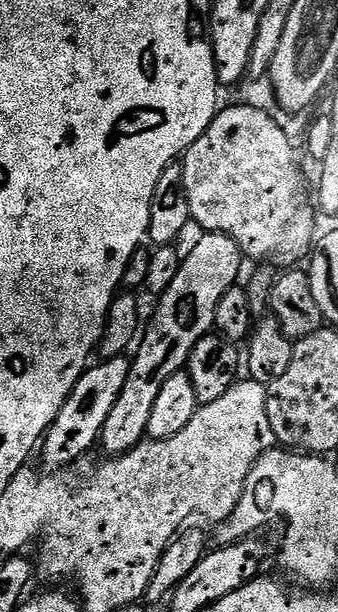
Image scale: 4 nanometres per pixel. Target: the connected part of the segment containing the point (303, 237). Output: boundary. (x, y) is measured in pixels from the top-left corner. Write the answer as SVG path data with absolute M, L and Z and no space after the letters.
M252 105L221 108L210 127L206 127L204 134L184 154L182 168L182 188L190 203L190 218L201 225L201 230L234 239L247 260L249 257L252 261L260 261L256 263L267 263L272 267L296 267L303 257L305 260L309 256L314 245L312 232L316 229L317 217L310 200L310 189L308 193L304 173L296 162L296 149L287 131L264 110Z

